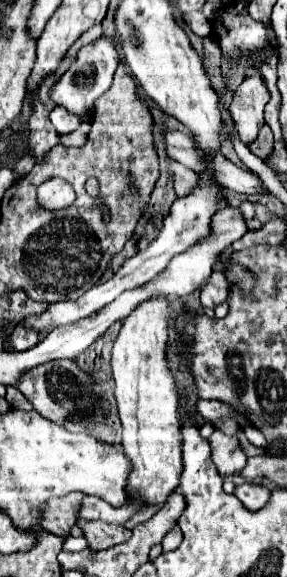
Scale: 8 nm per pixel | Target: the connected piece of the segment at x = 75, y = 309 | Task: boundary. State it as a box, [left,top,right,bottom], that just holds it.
[16,168,226,334]

